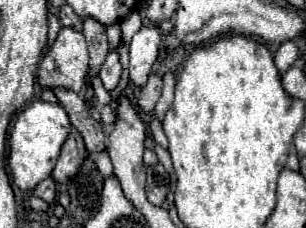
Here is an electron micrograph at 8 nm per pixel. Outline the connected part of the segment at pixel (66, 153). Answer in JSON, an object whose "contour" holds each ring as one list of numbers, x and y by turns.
{"contour":[[72,130,68,140,66,140,66,144,62,146,58,164,56,164,54,172,52,172,52,178,56,182,68,182,68,178,72,178,80,170,82,158,86,158,84,140,76,130]]}

